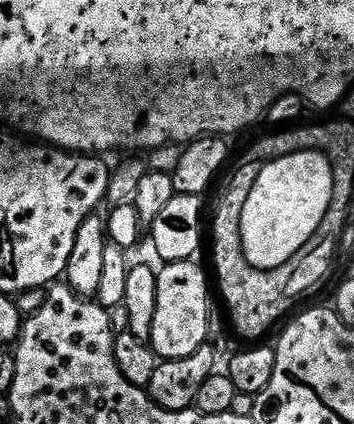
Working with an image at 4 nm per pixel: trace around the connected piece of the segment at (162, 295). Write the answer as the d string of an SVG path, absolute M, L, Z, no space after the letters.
M197 261L167 262L157 271L158 291L156 292L156 316L152 320L152 332L148 339L159 359L192 356L207 345L210 334L210 290L206 287L206 274L197 266Z

